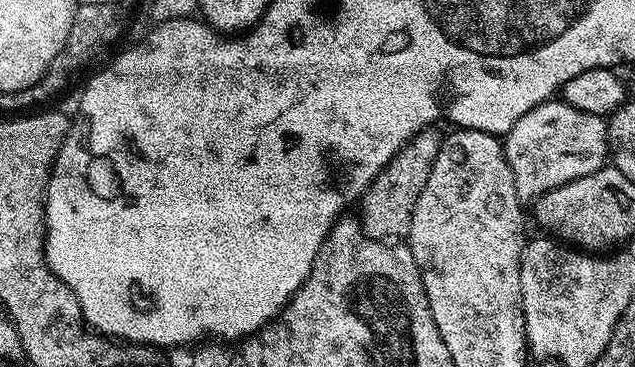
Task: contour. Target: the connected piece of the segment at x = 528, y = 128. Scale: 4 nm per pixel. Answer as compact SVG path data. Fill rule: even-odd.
M549 100L538 108L526 112L510 128L508 134L503 135L504 155L510 164L510 172L514 172L514 188L522 200L535 200L546 192L566 184L570 180L578 180L590 172L605 169L609 161L608 152L608 124L605 119L594 116L590 112L582 112L563 100Z

